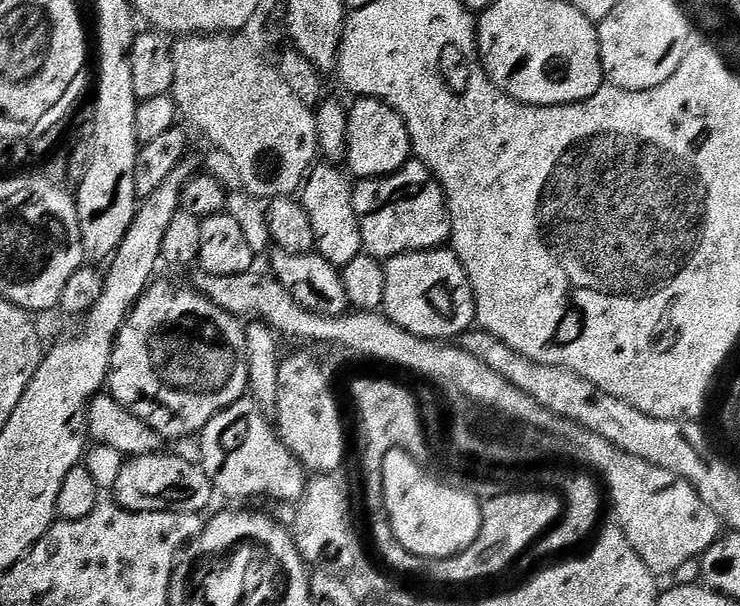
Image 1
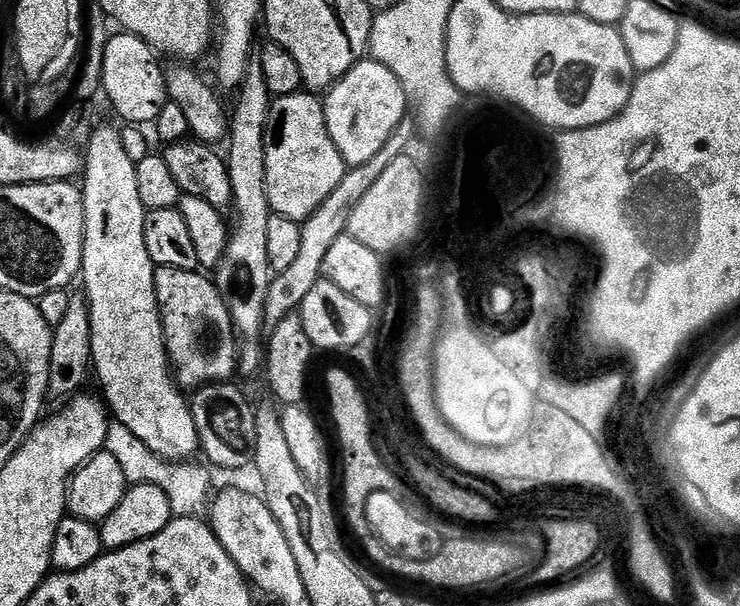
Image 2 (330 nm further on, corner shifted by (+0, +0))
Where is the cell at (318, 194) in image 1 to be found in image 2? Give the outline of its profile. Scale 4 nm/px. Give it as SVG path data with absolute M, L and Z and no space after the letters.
M307 90L275 97L264 141L268 204L277 216L297 222L307 220L330 198L346 173L342 154L328 133L321 97Z

